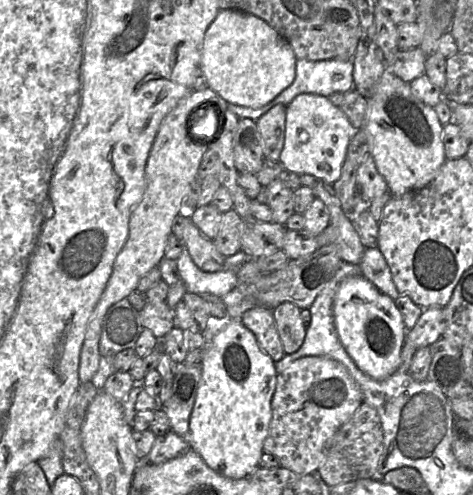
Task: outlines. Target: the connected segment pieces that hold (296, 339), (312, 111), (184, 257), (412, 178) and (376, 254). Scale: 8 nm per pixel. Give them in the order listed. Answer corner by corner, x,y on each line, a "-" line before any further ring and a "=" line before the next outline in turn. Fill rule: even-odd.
282,303
273,309
273,317
285,354
296,352
303,344
307,330
301,309
293,303
=
301,94
298,95
286,108
286,127
285,127
285,142
282,152
280,154
280,164
285,170
293,172
297,175
311,175
315,177
318,181
323,182
325,185
332,186
341,176
342,165
345,161
347,155
347,149
351,138
353,136
354,130
351,123
349,122
346,115
343,113
340,107
335,106
328,97
320,96
316,94
=
186,247
177,259
177,269
180,280
187,292
197,295
211,294
219,298
224,297
240,284
236,269
245,263
249,256
239,251
231,257
226,257
224,267
217,272
206,272
193,262
=
385,69
373,94
367,98
367,116
361,129
367,133
369,153
392,196
420,190
435,178
446,160
443,127
434,107
417,98
409,83
=
378,247
365,248
359,269
361,275
381,293
388,295
394,301
400,296
392,280
389,266

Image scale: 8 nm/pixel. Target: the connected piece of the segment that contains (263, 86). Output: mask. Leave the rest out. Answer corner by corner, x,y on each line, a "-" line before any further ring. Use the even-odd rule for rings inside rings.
224,9
205,33
200,69
208,88
228,104
257,109
270,103
293,83
297,60
289,42
263,19

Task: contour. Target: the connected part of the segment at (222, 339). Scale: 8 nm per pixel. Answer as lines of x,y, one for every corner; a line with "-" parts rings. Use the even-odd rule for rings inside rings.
231,320
212,339
202,367
202,376
192,410
189,432
184,437
195,451
215,472
230,479
243,479
259,466
264,441
272,419
272,398
276,388
275,362
259,346
255,336
240,321

